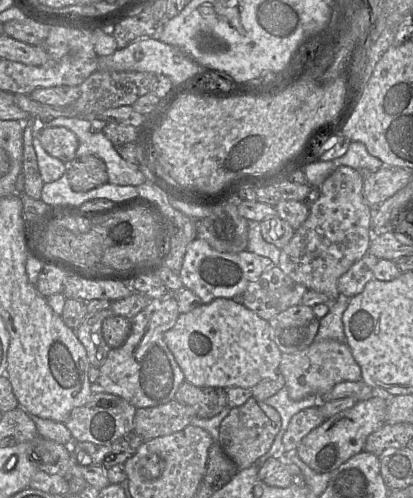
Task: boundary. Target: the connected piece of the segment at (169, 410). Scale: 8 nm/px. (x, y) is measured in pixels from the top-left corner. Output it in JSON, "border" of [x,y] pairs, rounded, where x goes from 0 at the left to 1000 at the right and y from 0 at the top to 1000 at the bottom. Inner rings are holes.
{"border":[[[424,801],[383,815],[332,819],[322,867],[349,886],[412,873],[462,851],[472,825]]]}

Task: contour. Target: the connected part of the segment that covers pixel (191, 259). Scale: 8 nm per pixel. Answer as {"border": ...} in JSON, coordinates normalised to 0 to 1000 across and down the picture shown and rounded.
{"border":[[[470,480],[453,496],[433,554],[446,578],[477,592],[489,610],[523,598],[581,598],[598,574],[663,532],[656,520],[596,502],[576,508],[530,506],[499,484]]]}

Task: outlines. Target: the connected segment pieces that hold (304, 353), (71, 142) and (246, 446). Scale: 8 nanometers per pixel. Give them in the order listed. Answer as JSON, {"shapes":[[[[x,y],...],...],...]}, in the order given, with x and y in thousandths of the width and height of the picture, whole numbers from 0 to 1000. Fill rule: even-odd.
{"shapes":[[[[799,681],[758,687],[714,709],[683,711],[676,747],[688,757],[690,779],[709,805],[726,805],[746,795],[780,795],[823,767],[862,767],[877,761],[874,739],[843,693]]],[[[94,247],[92,277],[104,299],[155,329],[172,327],[184,315],[189,279],[167,259],[145,253],[97,257]]],[[[603,799],[591,811],[559,819],[540,841],[530,857],[528,890],[576,942],[605,940],[654,904],[678,857],[678,833],[661,817]]]]}

